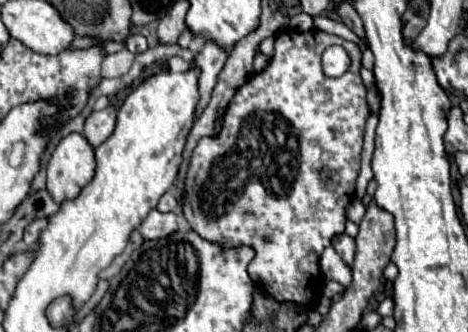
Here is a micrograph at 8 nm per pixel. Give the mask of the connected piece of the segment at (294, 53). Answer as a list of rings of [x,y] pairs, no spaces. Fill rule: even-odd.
[[[285,29],[277,41],[275,41],[275,53],[273,59],[269,61],[269,67],[261,73],[255,73],[253,77],[247,79],[247,83],[235,93],[233,101],[229,103],[221,133],[217,137],[203,137],[199,145],[193,151],[189,173],[187,173],[187,195],[185,195],[185,205],[183,205],[183,215],[189,221],[189,225],[207,241],[219,243],[223,247],[251,247],[255,251],[255,259],[249,263],[247,271],[249,277],[257,287],[261,287],[267,295],[271,295],[275,301],[289,301],[299,307],[313,307],[319,297],[321,297],[321,271],[319,271],[319,257],[327,245],[331,245],[331,239],[335,235],[341,235],[345,231],[345,209],[351,203],[355,195],[355,181],[361,169],[361,149],[363,149],[363,133],[365,133],[365,123],[369,117],[369,107],[365,101],[365,85],[359,75],[361,69],[361,51],[355,43],[345,41],[343,37],[323,33],[319,29],[311,29],[307,33],[299,33],[293,29]],[[331,45],[341,45],[349,57],[351,57],[351,67],[343,77],[331,79],[321,71],[321,55],[327,47]]]

